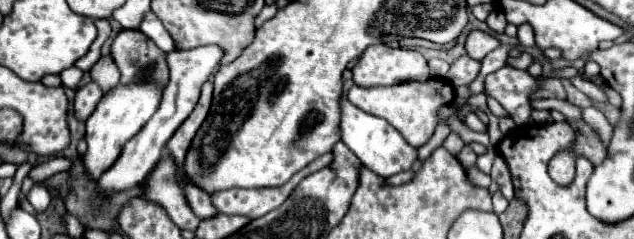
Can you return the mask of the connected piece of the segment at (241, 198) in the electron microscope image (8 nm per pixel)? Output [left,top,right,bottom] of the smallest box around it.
[210,154,332,218]

